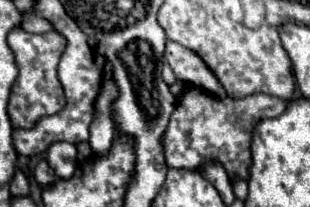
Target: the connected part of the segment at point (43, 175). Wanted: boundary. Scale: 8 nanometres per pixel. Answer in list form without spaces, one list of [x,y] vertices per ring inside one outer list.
[[[42,160],[42,162],[36,166],[36,170],[34,170],[34,176],[36,176],[38,184],[42,184],[42,186],[46,186],[46,184],[52,184],[52,182],[56,180],[56,174],[54,174],[54,170],[50,168],[50,164],[48,164],[46,160]]]

